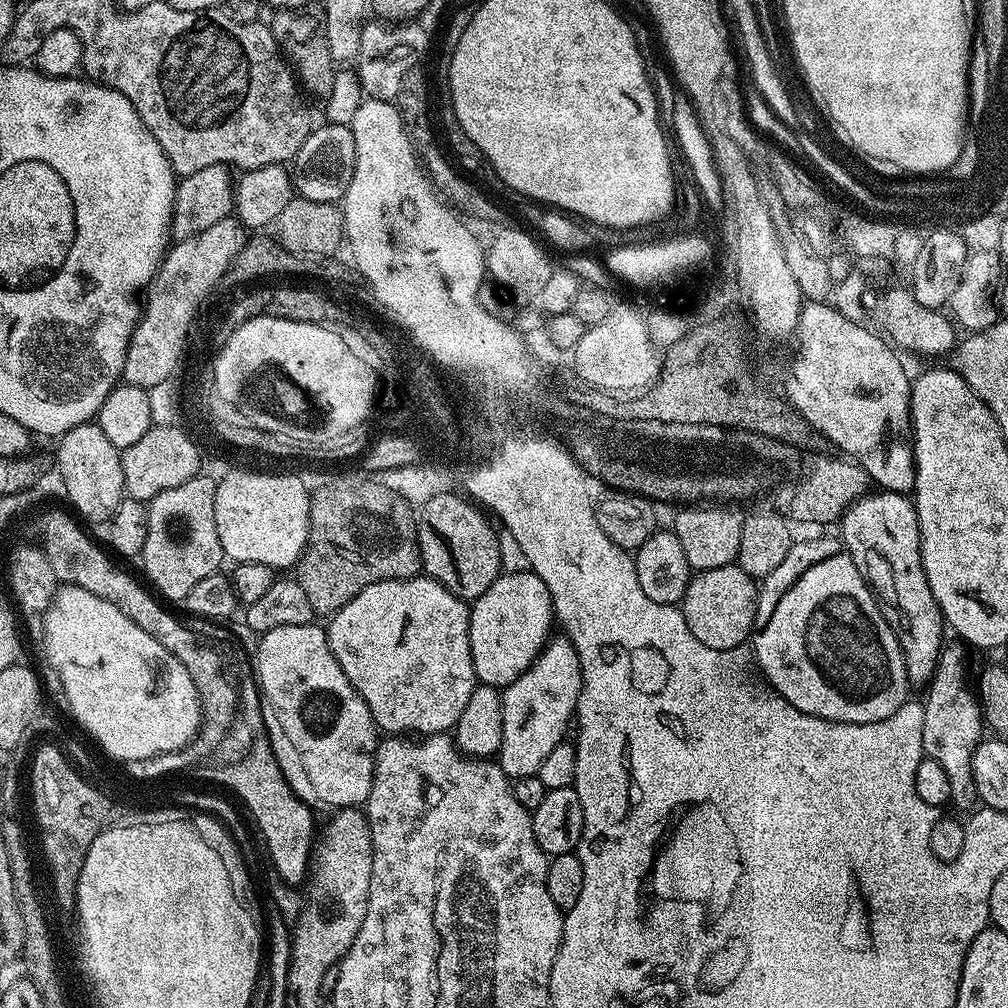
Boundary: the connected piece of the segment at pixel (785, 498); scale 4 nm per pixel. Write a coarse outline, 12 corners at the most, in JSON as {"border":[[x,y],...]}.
{"border":[[810,457],[771,507],[793,525],[837,523],[870,481],[851,458]]}

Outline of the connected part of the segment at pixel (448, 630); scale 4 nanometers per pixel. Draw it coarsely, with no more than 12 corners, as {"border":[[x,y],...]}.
{"border":[[374,582],[328,645],[381,733],[455,729],[478,681],[469,605]]}

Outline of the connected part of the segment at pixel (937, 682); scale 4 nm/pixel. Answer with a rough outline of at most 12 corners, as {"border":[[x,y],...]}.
{"border":[[965,645],[941,647],[922,746],[951,803],[978,804],[972,758],[985,722]]}

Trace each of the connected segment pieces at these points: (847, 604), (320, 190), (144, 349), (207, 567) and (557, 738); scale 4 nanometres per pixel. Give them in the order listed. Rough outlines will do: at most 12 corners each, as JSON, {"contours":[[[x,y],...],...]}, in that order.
{"contours":[[[837,537],[763,577],[750,637],[771,691],[882,722],[909,699],[875,592]],[[349,125],[313,127],[290,161],[299,199],[336,204],[354,178]],[[235,215],[175,241],[146,289],[123,383],[176,364],[205,289],[244,251]],[[197,474],[147,501],[142,561],[184,601],[226,560],[217,481]],[[564,634],[502,692],[498,763],[534,776],[582,690]]]}

